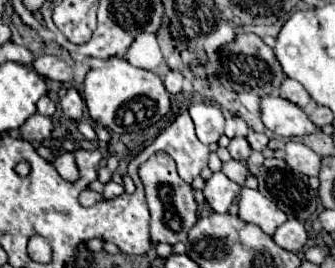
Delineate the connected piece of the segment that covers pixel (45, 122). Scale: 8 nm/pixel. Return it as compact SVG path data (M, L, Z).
M39 113L31 115L21 127L19 127L19 133L25 141L45 141L51 137L51 129L53 129L53 123L49 117L43 117Z

